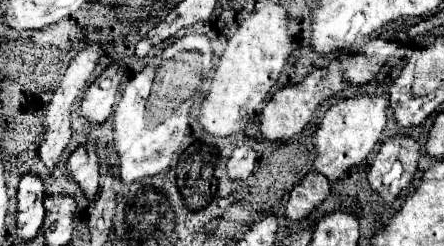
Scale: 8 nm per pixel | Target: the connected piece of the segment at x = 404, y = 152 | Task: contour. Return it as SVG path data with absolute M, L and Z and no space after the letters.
M392 137L382 143L368 171L368 183L370 189L380 195L384 205L392 205L412 183L420 157L420 145L410 137Z

